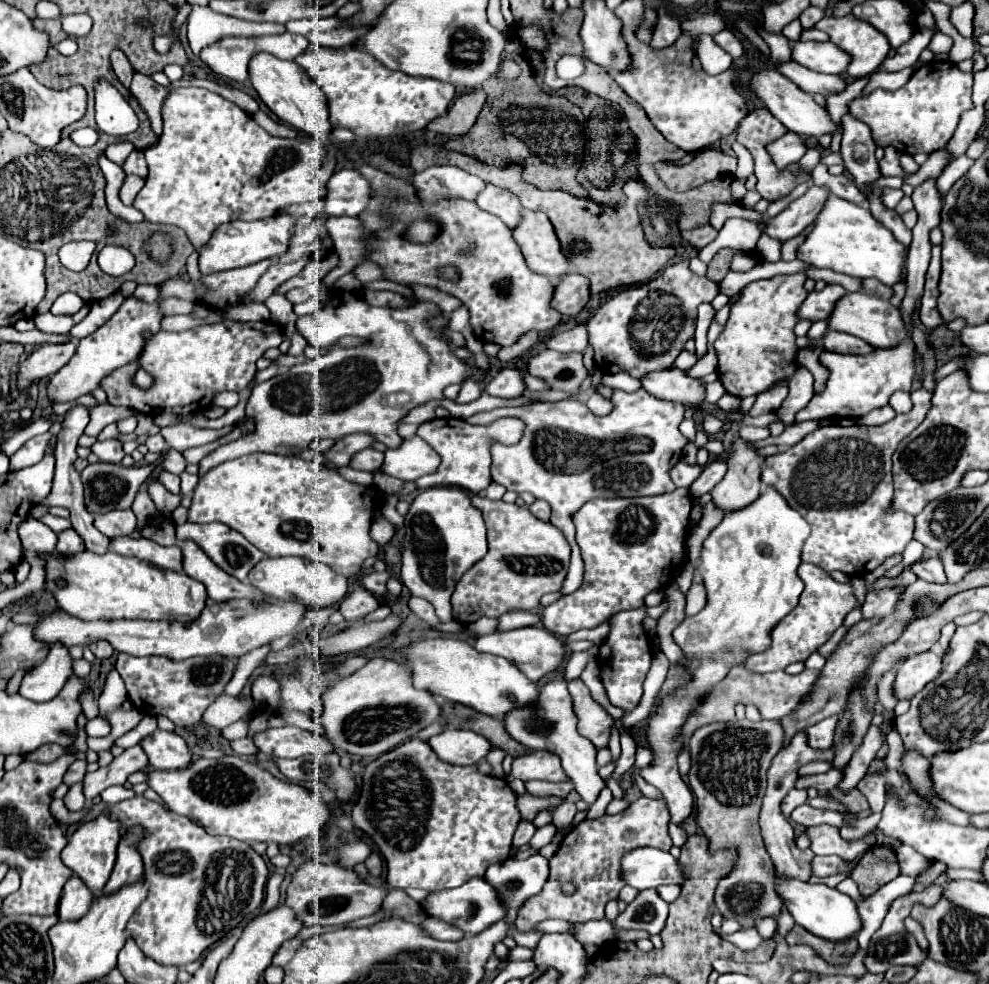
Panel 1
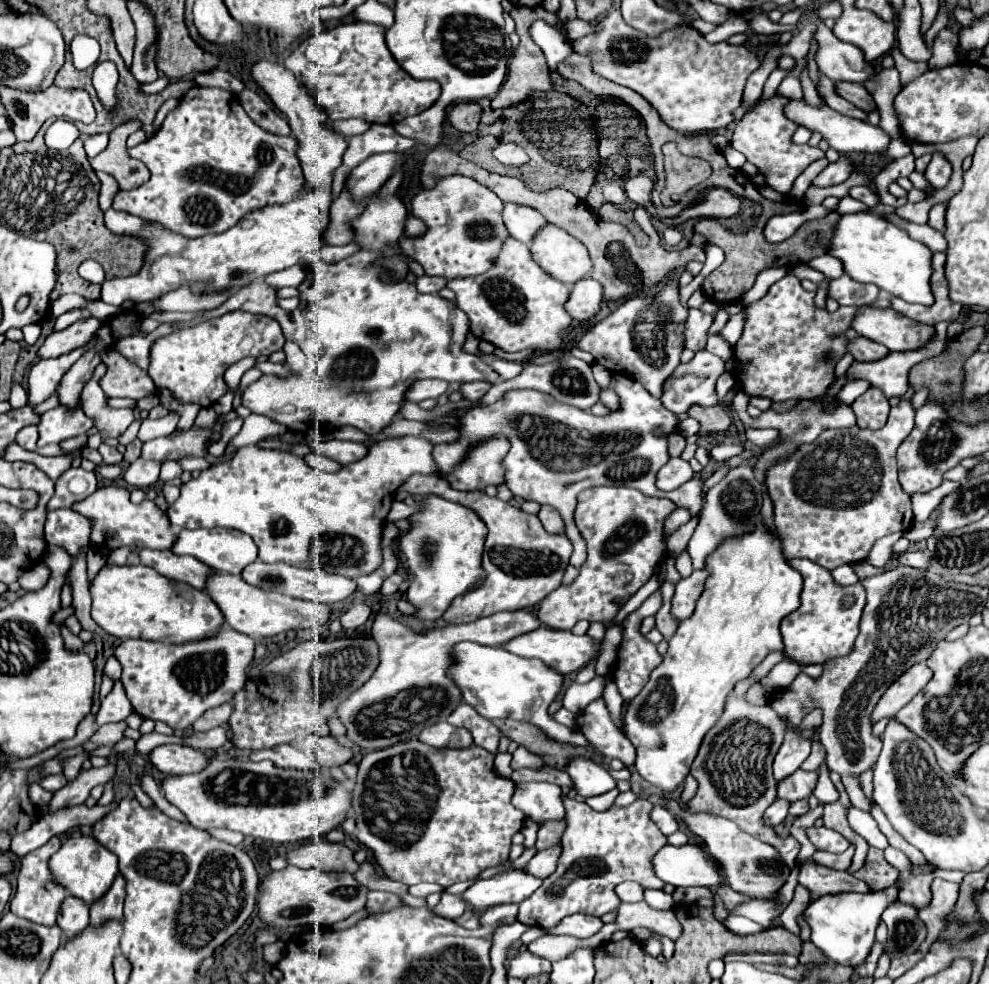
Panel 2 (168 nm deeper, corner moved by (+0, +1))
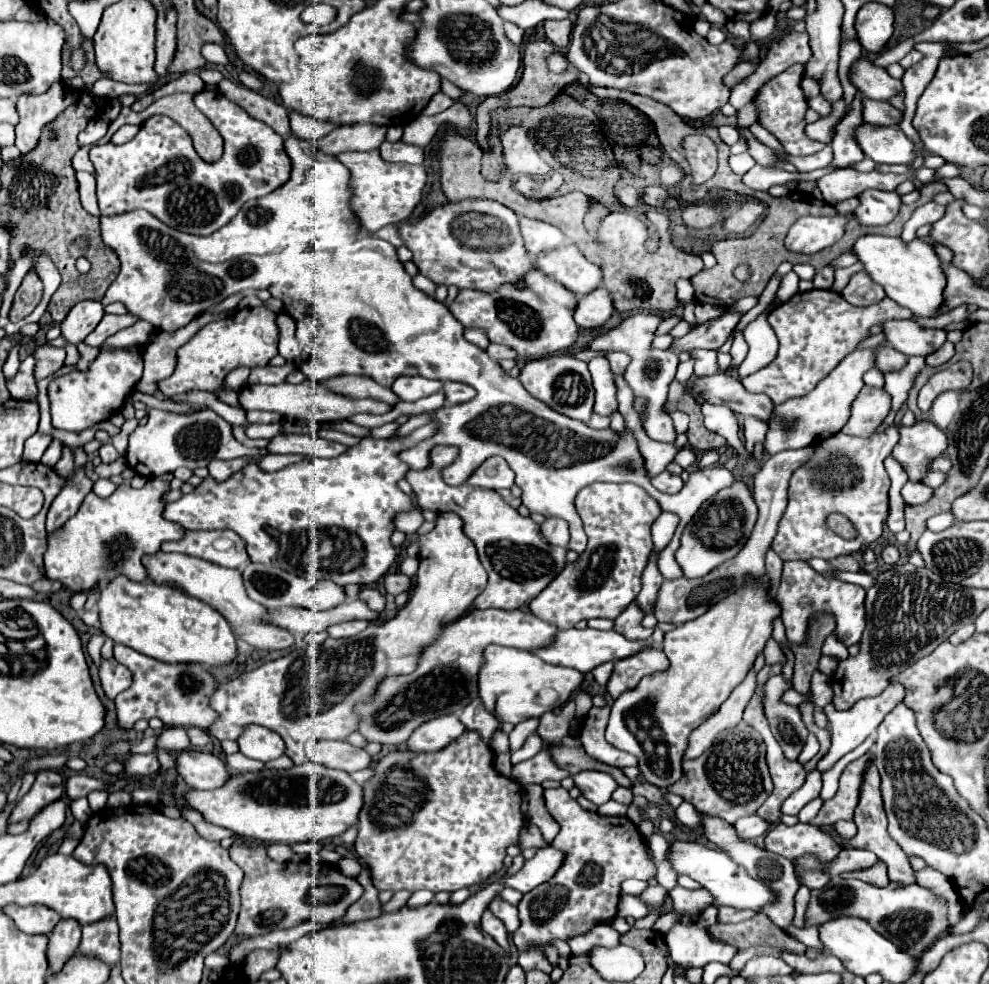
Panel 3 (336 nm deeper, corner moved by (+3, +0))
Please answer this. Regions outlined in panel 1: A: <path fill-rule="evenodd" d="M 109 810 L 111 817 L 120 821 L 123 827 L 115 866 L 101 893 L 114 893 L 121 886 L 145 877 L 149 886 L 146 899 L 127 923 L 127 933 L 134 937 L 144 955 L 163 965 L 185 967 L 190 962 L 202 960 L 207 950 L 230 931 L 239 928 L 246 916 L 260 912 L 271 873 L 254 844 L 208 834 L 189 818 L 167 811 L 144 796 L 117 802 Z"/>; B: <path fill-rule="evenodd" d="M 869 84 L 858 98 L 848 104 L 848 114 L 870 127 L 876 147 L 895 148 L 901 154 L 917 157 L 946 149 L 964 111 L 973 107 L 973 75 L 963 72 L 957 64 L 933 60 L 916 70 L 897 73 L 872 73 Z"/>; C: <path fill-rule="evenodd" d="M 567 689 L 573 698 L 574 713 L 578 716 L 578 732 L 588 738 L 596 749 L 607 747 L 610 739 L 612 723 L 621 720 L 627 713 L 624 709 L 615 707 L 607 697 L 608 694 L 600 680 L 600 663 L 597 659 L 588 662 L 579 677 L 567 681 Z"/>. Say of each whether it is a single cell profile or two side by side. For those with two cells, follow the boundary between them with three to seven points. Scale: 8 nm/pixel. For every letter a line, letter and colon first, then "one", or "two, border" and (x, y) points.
A: two, border (122, 832), (135, 824), (139, 824), (146, 832), (138, 843), (143, 875)
B: two, border (913, 70), (909, 78), (897, 88), (878, 87), (867, 93), (862, 93)
C: two, border (579, 676), (592, 698), (615, 720)

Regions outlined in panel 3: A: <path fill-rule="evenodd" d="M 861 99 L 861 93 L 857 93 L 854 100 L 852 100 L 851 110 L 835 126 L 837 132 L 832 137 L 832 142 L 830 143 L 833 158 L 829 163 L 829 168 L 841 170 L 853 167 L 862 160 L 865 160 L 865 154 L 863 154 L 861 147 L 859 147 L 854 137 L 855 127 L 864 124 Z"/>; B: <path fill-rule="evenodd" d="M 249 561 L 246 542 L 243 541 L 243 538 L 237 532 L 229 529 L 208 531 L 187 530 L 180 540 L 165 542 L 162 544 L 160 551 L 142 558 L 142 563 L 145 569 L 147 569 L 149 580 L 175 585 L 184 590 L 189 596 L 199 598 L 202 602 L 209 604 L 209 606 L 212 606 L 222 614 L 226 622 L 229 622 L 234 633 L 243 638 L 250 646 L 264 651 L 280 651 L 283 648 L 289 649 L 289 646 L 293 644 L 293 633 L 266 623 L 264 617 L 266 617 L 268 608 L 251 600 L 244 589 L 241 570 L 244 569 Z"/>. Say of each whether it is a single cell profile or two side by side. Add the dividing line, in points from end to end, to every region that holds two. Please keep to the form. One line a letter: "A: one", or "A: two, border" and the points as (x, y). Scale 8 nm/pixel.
A: one
B: two, border (160, 551), (195, 555), (218, 565), (238, 568), (240, 570)

